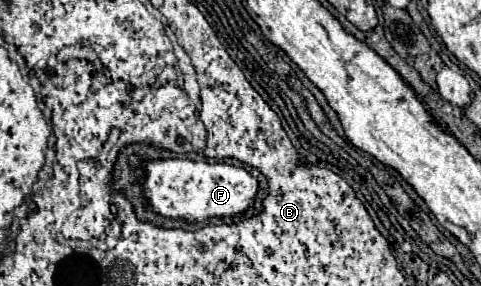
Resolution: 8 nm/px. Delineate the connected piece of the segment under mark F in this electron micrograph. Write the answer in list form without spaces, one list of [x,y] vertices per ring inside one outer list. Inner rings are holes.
[[[132,156],[130,166],[142,166],[146,170],[144,194],[150,208],[168,218],[184,218],[188,222],[206,220],[212,216],[238,216],[248,210],[258,192],[258,182],[246,170],[230,164],[208,164],[194,160],[154,160],[142,162]]]

